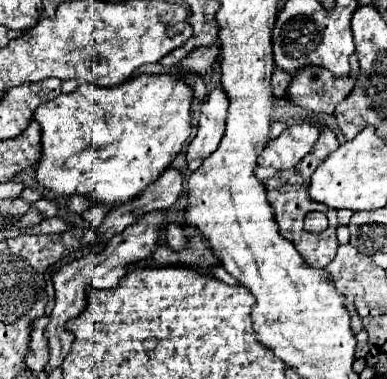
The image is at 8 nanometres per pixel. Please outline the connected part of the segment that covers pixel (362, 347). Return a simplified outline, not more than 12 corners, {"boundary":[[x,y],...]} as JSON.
{"boundary":[[356,334],[356,358],[366,358],[368,334]]}

